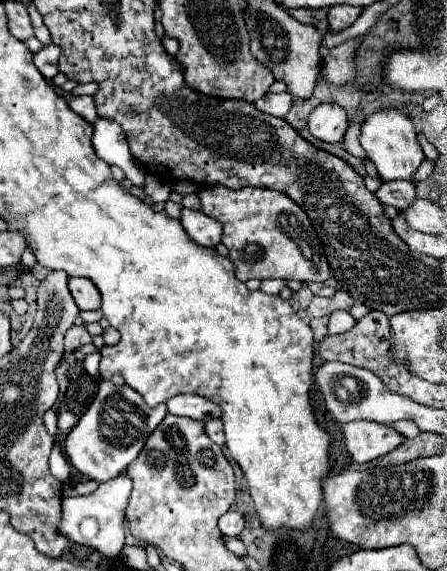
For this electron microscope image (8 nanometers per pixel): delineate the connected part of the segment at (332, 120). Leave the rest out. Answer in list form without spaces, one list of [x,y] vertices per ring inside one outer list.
[[[320,103],[308,117],[308,129],[314,137],[336,143],[348,129],[348,113],[336,103]]]

